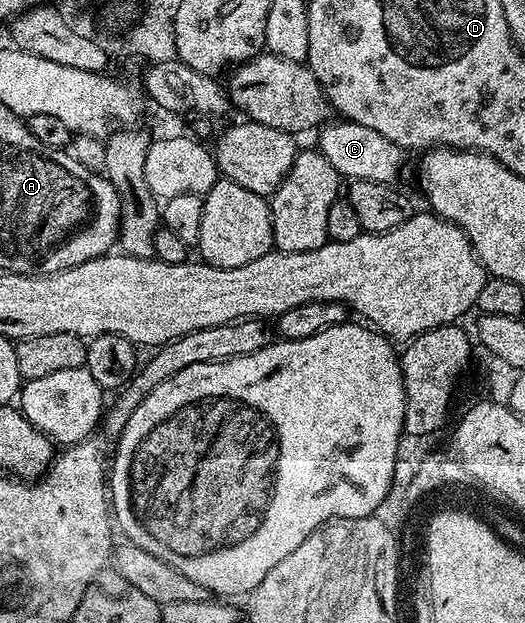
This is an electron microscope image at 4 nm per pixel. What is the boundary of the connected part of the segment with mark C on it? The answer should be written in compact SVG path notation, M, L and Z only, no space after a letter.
M342 118L334 122L328 122L318 129L318 151L329 158L333 170L337 170L340 177L348 181L368 180L369 182L381 182L382 184L395 184L398 176L403 172L403 163L406 162L408 153L397 142L389 142L377 130L369 130L369 126L361 126L352 120Z

